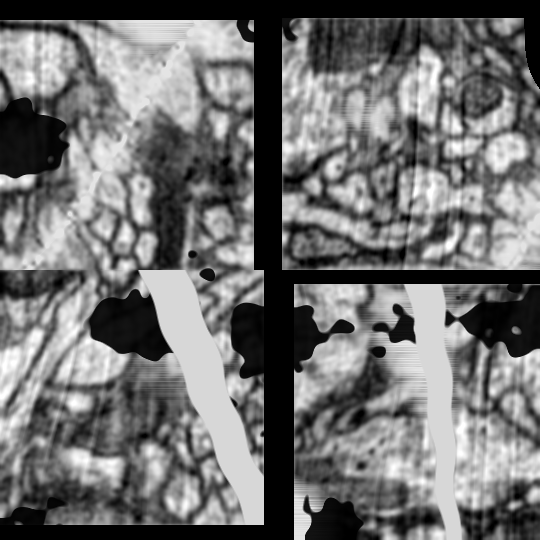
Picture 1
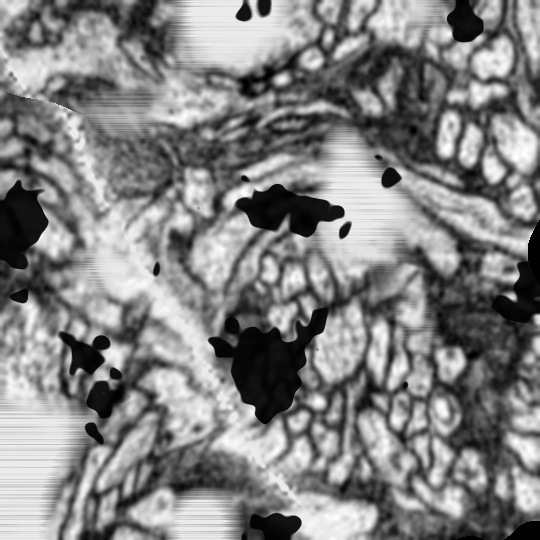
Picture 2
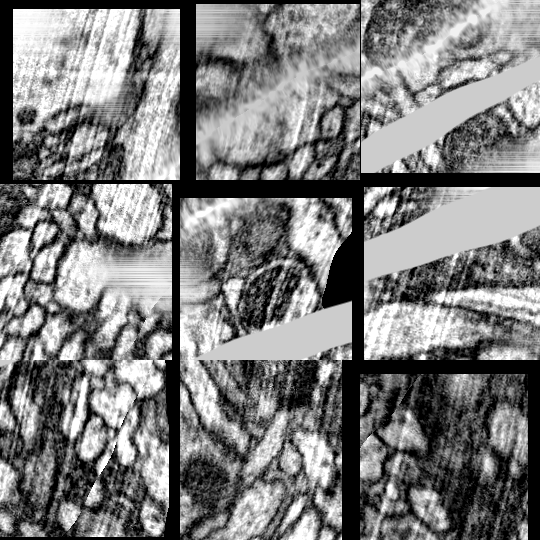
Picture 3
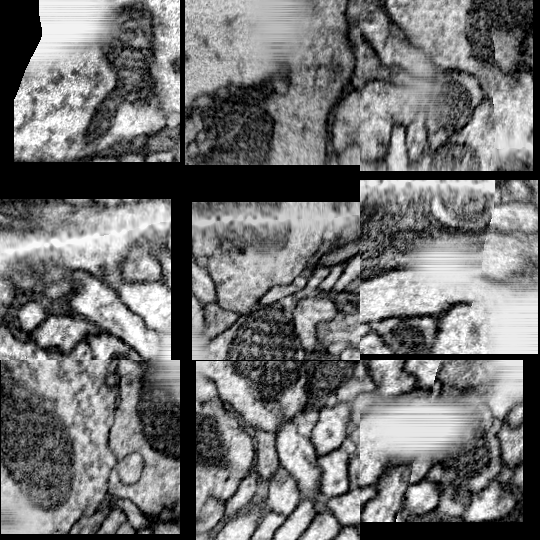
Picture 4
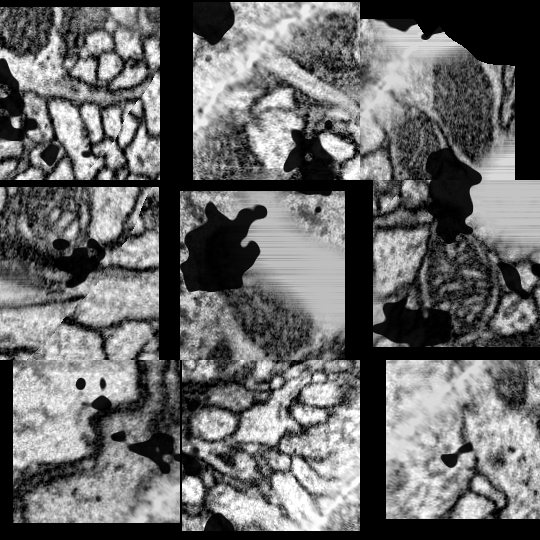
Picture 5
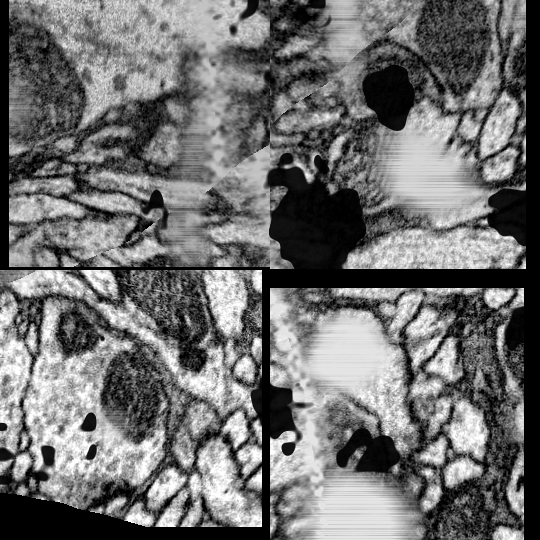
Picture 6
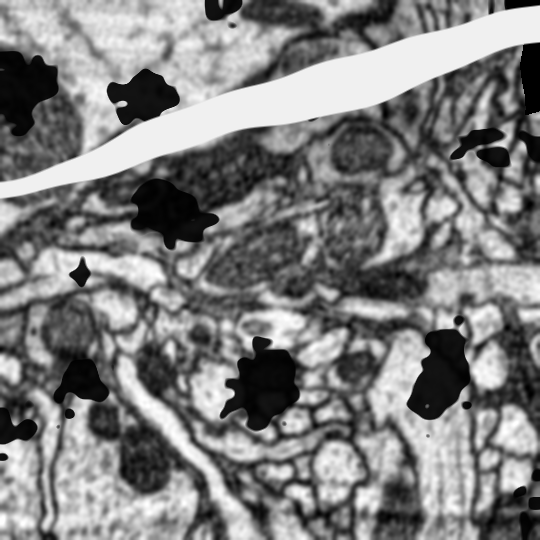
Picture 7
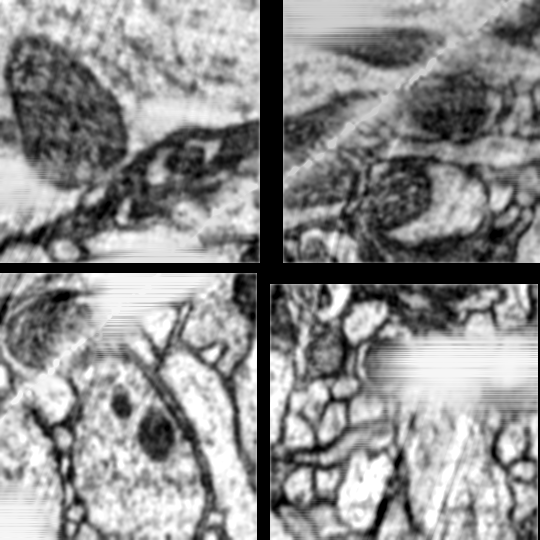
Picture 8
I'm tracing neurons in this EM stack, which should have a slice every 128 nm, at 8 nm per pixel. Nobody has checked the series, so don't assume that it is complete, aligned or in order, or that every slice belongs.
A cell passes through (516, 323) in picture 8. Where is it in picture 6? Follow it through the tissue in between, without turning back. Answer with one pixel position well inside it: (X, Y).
(425, 333)

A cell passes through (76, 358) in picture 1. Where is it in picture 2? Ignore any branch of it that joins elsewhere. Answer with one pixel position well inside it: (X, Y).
(213, 257)

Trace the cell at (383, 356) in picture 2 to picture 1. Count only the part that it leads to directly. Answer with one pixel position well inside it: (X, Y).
(79, 161)

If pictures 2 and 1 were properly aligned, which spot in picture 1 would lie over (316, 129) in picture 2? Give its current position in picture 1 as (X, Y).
(330, 263)

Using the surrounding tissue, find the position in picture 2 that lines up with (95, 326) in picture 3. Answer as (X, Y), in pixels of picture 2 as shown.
(365, 410)

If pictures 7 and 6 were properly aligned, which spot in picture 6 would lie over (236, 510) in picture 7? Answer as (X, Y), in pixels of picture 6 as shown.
(190, 473)

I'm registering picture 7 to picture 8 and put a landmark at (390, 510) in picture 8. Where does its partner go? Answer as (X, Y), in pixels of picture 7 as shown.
(368, 493)

